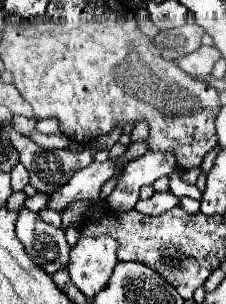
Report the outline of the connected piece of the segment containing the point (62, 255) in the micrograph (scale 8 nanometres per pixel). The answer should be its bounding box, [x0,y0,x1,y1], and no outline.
[16,208,70,274]

